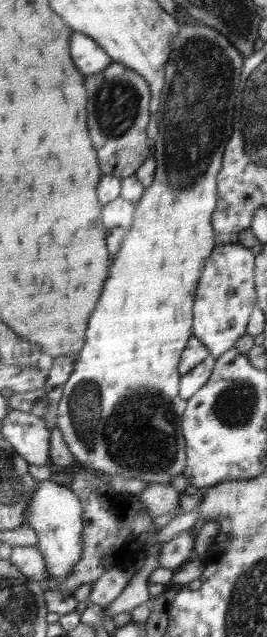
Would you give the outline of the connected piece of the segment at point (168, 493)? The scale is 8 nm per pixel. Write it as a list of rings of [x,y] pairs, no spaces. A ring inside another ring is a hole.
[[[169,483],[149,484],[139,495],[139,500],[155,517],[173,513],[176,513],[175,517],[177,517],[184,513],[178,497],[179,493]]]

